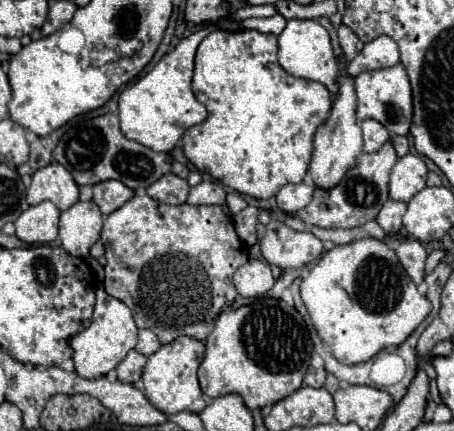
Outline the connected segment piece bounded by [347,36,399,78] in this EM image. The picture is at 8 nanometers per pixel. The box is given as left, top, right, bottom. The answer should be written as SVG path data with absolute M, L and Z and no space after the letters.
M379 36L369 44L365 44L365 48L357 54L357 58L347 64L347 74L355 78L361 72L383 70L395 64L399 64L399 48L395 40L391 40L389 36Z

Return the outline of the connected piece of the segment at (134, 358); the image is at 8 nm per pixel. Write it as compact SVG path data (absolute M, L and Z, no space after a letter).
M131 350L131 352L119 362L119 366L117 366L115 370L117 370L117 376L119 376L121 382L133 384L133 382L137 382L137 380L141 378L141 372L143 372L143 366L145 366L145 364L147 364L147 356Z

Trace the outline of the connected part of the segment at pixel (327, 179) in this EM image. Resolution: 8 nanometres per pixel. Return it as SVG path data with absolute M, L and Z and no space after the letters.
M339 64L341 76L339 76L339 94L333 100L333 110L329 120L319 126L315 134L315 152L311 158L311 178L317 188L335 188L339 180L347 174L347 168L355 168L357 156L363 152L363 138L361 138L361 126L357 124L355 118L355 108L357 108L357 98L355 98L355 88L353 88L353 78L345 74L343 64Z

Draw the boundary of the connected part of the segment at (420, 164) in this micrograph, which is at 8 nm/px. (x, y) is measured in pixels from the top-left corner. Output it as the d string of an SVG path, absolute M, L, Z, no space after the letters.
M407 154L407 156L399 158L391 170L389 198L409 202L411 196L415 196L417 192L421 192L425 188L427 174L429 174L429 170L419 156Z

